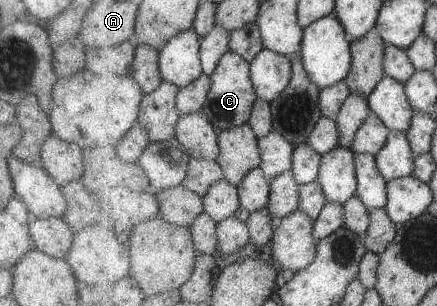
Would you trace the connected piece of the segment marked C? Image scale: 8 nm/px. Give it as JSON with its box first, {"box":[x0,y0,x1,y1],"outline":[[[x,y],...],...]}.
{"box":[201,51,258,131],"outline":[[[228,51],[211,75],[211,82],[206,105],[201,111],[214,124],[214,127],[221,131],[248,123],[258,98],[251,78],[251,62],[238,52]]]}

